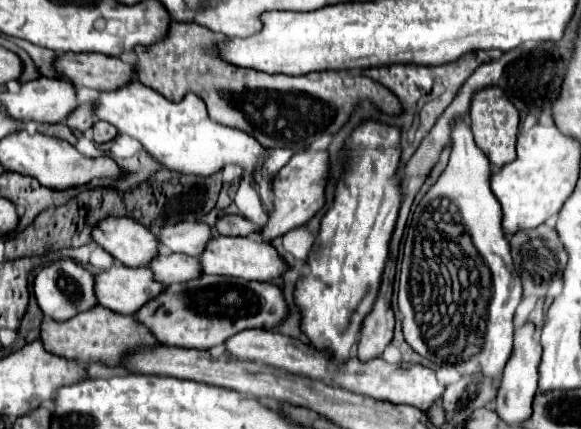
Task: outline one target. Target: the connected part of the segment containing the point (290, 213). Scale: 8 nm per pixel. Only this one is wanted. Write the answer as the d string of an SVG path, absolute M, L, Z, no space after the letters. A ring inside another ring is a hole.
M302 151L296 153L286 167L282 167L272 179L272 209L268 211L268 221L260 227L264 241L274 241L286 235L294 227L308 223L316 211L324 205L324 187L328 175L328 153L326 151Z

